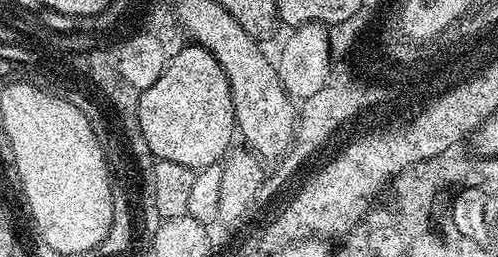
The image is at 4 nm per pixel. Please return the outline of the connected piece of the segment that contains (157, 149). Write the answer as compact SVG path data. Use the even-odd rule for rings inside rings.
M198 45L184 46L168 61L157 81L141 93L138 115L152 153L186 167L202 169L219 163L237 135L229 81L213 53Z

